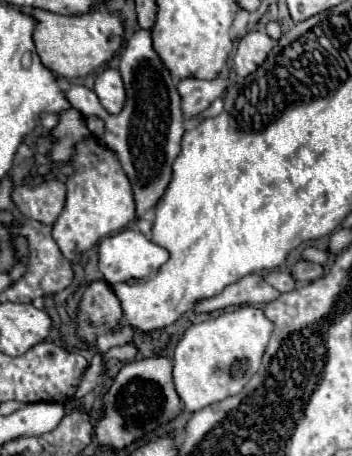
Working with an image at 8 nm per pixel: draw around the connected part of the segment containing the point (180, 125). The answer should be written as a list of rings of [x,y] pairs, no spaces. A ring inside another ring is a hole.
[[[149,30],[135,32],[127,42],[125,52],[121,54],[121,76],[127,88],[127,104],[117,116],[107,114],[99,104],[97,94],[87,90],[85,86],[71,86],[69,90],[65,90],[65,98],[85,116],[95,114],[105,120],[105,134],[99,138],[99,142],[117,154],[123,172],[131,182],[135,198],[135,218],[139,220],[145,216],[147,210],[157,206],[171,182],[171,166],[181,152],[185,120],[181,114],[177,92],[179,80],[171,76],[161,64],[157,52],[151,46]]]

